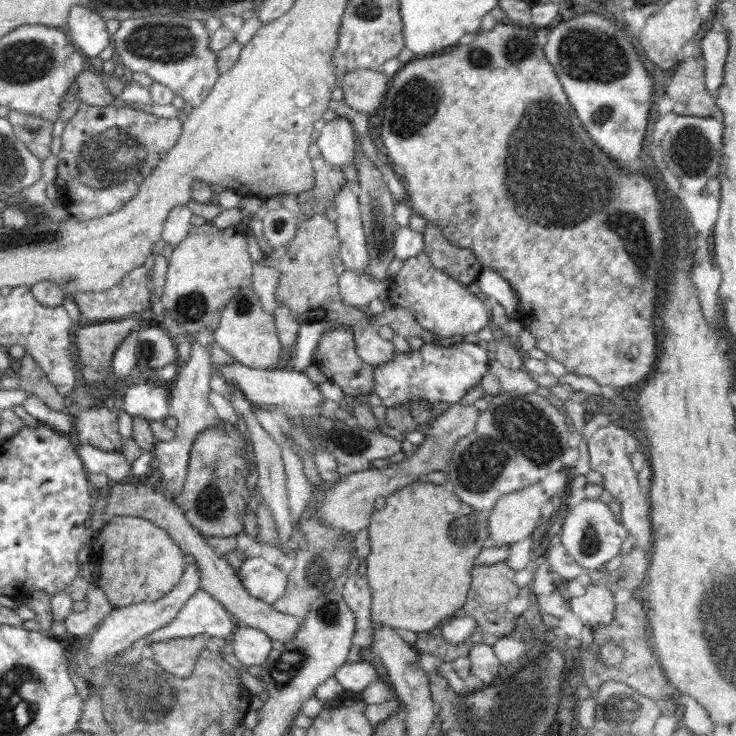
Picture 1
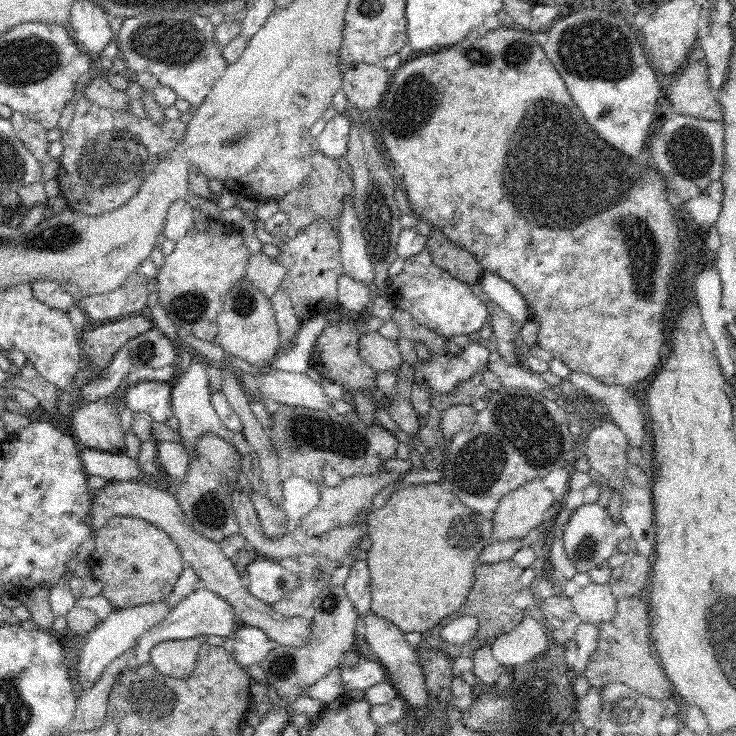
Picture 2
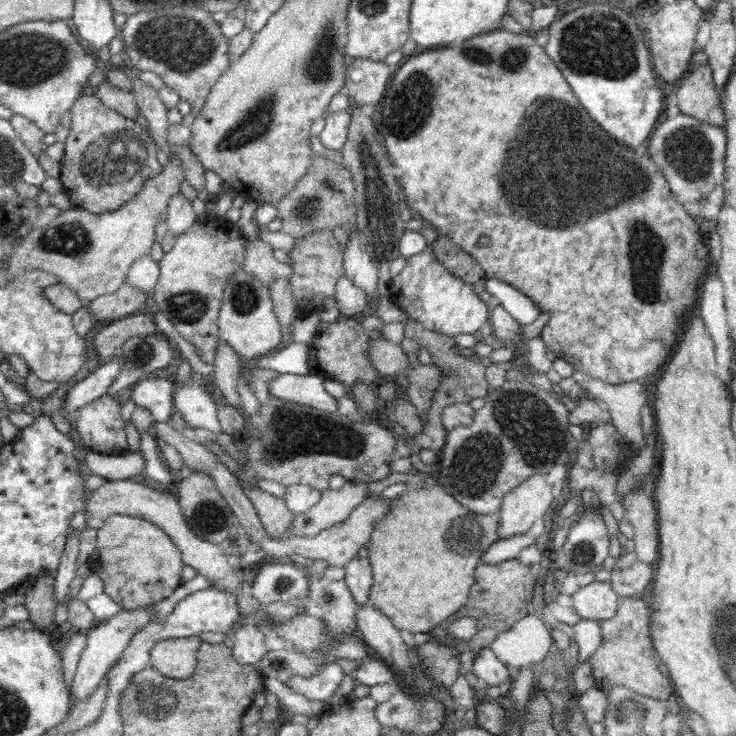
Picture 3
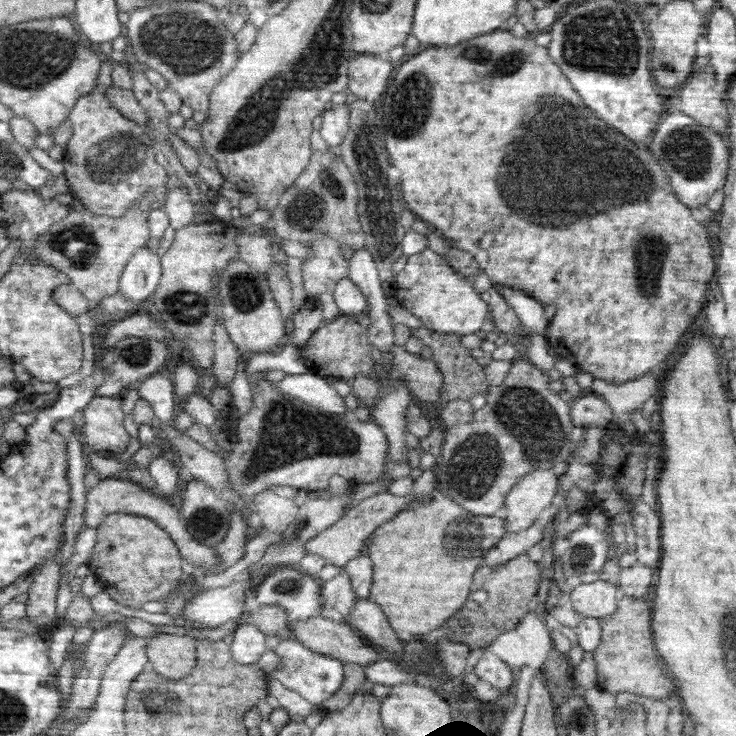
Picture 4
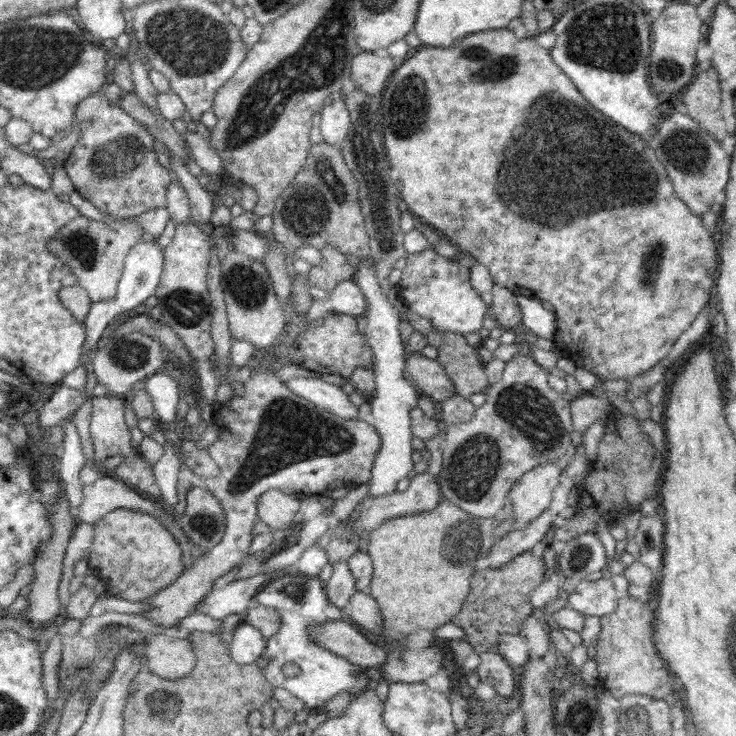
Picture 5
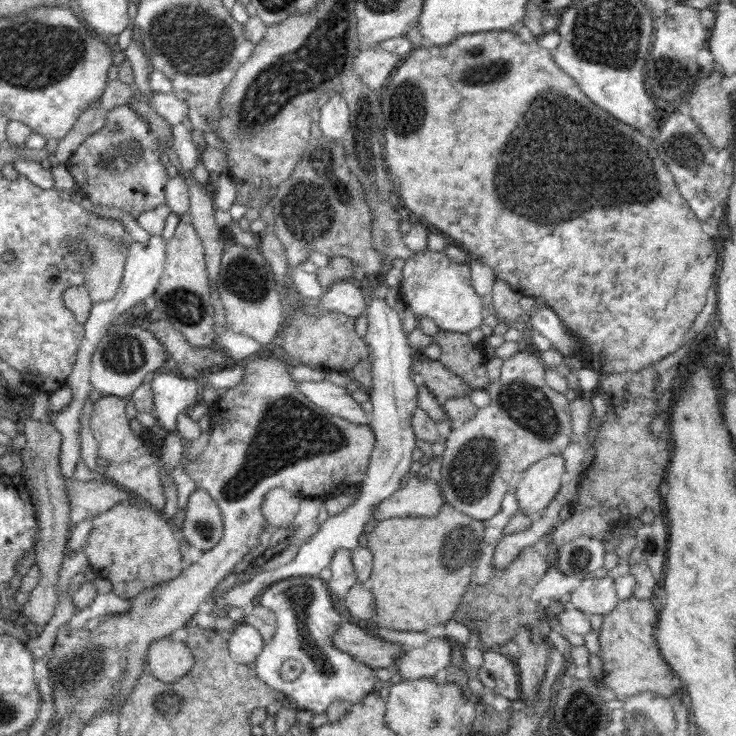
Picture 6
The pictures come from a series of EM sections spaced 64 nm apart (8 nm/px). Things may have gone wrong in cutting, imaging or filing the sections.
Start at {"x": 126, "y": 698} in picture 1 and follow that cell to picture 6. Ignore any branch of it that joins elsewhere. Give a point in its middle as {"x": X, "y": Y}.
{"x": 201, "y": 726}

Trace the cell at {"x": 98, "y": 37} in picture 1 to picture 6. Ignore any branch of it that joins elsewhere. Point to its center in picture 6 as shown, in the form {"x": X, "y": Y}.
{"x": 103, "y": 5}

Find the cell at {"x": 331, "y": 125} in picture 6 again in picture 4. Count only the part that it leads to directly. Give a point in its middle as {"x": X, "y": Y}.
{"x": 336, "y": 119}

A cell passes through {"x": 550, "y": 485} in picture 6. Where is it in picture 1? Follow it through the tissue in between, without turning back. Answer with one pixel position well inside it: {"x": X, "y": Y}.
{"x": 516, "y": 515}

